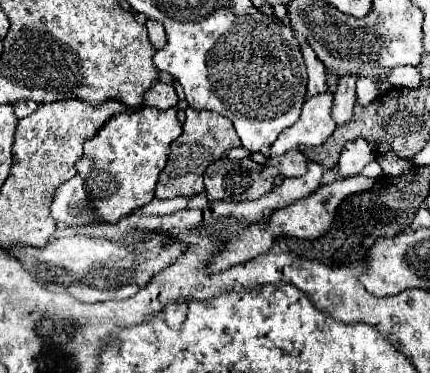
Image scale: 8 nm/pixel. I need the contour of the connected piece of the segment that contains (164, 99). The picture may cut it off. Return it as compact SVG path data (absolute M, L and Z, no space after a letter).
M157 82L147 94L145 94L145 102L143 106L153 106L153 108L159 108L159 110L167 110L171 106L175 106L179 102L177 98L177 92L171 84L163 84L163 82Z

